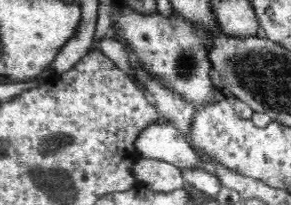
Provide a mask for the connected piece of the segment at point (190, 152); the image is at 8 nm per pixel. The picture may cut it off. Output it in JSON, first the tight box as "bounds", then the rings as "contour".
{"bounds":[136,118,211,172],"contour":[[[160,118],[158,124],[144,130],[144,134],[138,138],[136,147],[142,158],[154,158],[174,164],[178,168],[204,168],[211,172],[208,164],[204,163],[188,140],[170,121]]]}

